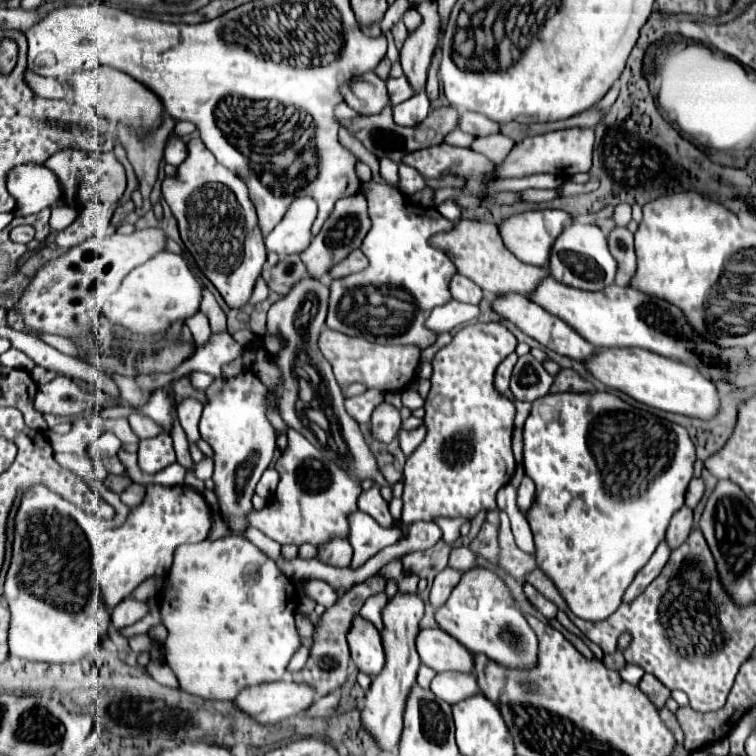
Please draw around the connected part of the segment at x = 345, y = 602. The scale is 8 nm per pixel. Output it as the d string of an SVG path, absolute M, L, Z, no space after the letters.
M370 577L358 585L354 585L352 589L348 589L344 595L340 595L338 603L330 609L324 611L324 615L320 617L320 623L316 627L316 643L312 645L312 651L310 651L310 659L306 663L306 667L298 673L292 675L292 681L296 683L308 683L314 687L316 695L318 697L324 697L336 689L342 687L342 683L346 681L346 669L348 669L348 661L350 661L350 651L348 651L348 643L344 641L346 639L346 633L350 631L352 627L352 621L354 617L358 615L358 609L364 605L364 601L376 593L382 593L386 587L386 579L384 577Z

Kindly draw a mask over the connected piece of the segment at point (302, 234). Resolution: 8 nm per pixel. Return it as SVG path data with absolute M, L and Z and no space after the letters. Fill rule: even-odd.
M298 197L282 223L278 223L268 235L266 235L266 249L274 251L278 255L292 255L302 253L310 245L310 227L316 217L316 205L310 201L310 197Z

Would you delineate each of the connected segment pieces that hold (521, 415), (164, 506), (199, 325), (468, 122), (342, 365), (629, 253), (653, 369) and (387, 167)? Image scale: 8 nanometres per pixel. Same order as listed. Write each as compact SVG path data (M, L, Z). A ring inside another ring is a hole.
M510 399L510 401L516 407L516 421L514 421L514 425L522 427L524 421L526 421L526 417L528 417L528 413L530 413L530 403L522 403L522 401L516 401L516 399Z
M148 485L144 501L130 511L122 527L106 531L100 555L94 565L98 589L106 605L114 607L144 579L168 573L174 561L174 551L184 543L200 543L208 537L212 527L210 507L202 493L188 485L164 487Z
M198 311L192 317L188 317L186 319L186 325L190 327L196 345L202 345L202 343L208 341L208 337L210 337L210 325L208 325L208 317L202 311Z
M462 113L460 117L460 129L464 133L472 133L476 137L486 137L486 135L494 135L500 133L500 125L480 113Z
M328 327L318 337L318 349L330 361L336 381L342 387L348 387L350 383L358 381L358 383L364 383L366 387L376 387L382 391L406 389L406 385L412 383L412 379L416 375L418 355L420 355L420 351L410 345L408 347L406 345L378 345L378 343L370 343L360 337L356 337L356 339L348 337L344 333L332 331Z
M616 227L608 235L608 247L614 259L618 261L616 285L630 285L636 273L636 253L632 245L632 233L626 227Z
M602 349L602 353L594 357L594 361L586 361L586 367L598 381L608 385L610 389L618 389L632 399L660 411L678 413L702 421L714 419L720 411L718 389L712 381L702 377L698 369L676 359L658 357L646 349Z
M388 157L380 159L380 175L388 181L388 185L398 187L398 163L394 163Z

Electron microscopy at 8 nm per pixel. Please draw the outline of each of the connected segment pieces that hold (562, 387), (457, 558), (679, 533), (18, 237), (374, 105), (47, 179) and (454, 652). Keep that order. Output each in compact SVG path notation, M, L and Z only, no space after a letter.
M560 369L560 373L554 377L550 391L552 393L564 393L564 391L584 393L584 391L594 391L594 385L584 377L580 377L574 369Z
M454 547L450 553L450 567L460 573L466 573L466 571L478 567L476 555L468 547Z
M686 505L672 515L672 521L666 531L666 541L670 543L672 549L676 549L678 545L682 545L682 541L686 541L692 529L692 523L694 523L694 515L692 515L692 509Z
M18 225L10 231L10 239L16 243L28 243L34 239L34 227L30 225Z
M368 73L366 77L358 77L358 81L342 85L342 95L360 115L378 115L390 101L386 83L376 73Z
M20 165L8 177L8 191L16 200L15 216L28 216L58 201L58 179L44 165Z
M422 629L416 639L422 663L438 673L460 671L474 673L474 655L442 629Z

